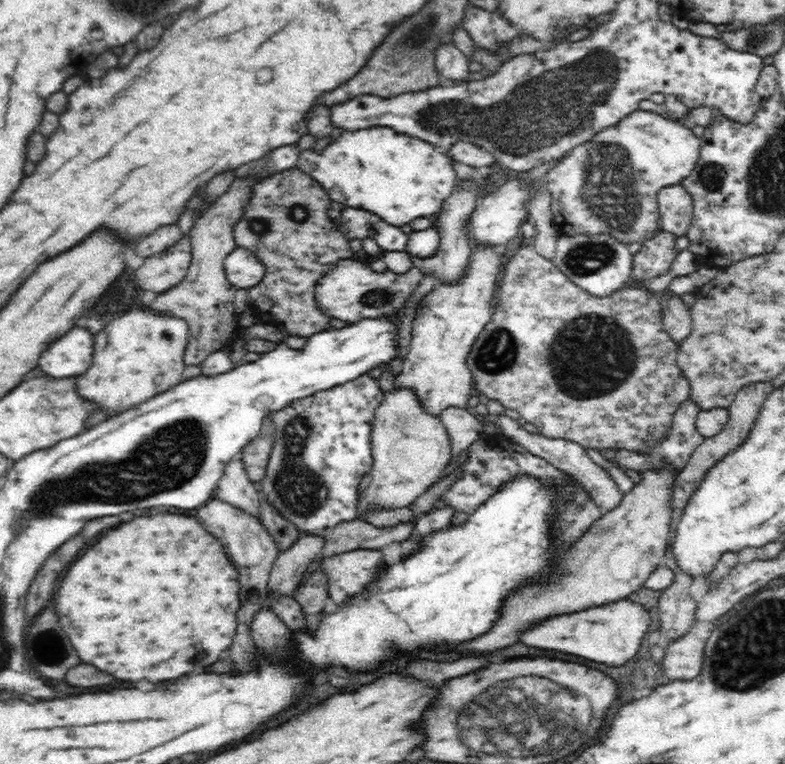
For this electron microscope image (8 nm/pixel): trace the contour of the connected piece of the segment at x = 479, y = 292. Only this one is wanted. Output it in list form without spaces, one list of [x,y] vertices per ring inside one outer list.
[[[474,248],[469,258],[469,265],[465,275],[457,283],[437,283],[426,296],[424,308],[420,310],[418,316],[412,322],[412,341],[410,351],[404,358],[402,373],[395,378],[393,387],[410,387],[414,395],[418,396],[418,401],[426,413],[434,417],[439,417],[442,410],[455,406],[456,408],[466,409],[470,392],[472,392],[472,372],[468,367],[468,355],[474,343],[484,331],[484,326],[490,323],[493,316],[490,310],[490,302],[495,298],[497,292],[498,276],[502,272],[504,258],[494,250],[494,248]]]

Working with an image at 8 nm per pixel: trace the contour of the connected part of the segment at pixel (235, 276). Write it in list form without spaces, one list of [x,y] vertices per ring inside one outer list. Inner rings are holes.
[[[238,246],[226,256],[223,265],[227,279],[239,289],[256,286],[266,272],[262,259],[254,251]]]

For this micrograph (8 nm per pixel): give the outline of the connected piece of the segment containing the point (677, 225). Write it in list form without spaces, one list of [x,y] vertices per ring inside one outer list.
[[[681,184],[661,188],[657,194],[661,230],[682,236],[692,220],[693,199]]]

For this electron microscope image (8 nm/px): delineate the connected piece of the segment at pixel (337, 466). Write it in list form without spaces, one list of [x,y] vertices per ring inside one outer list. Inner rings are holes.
[[[364,375],[270,412],[276,435],[266,474],[258,483],[265,500],[294,524],[301,535],[320,535],[327,528],[356,519],[358,488],[371,467],[371,424],[382,399],[378,382]]]

